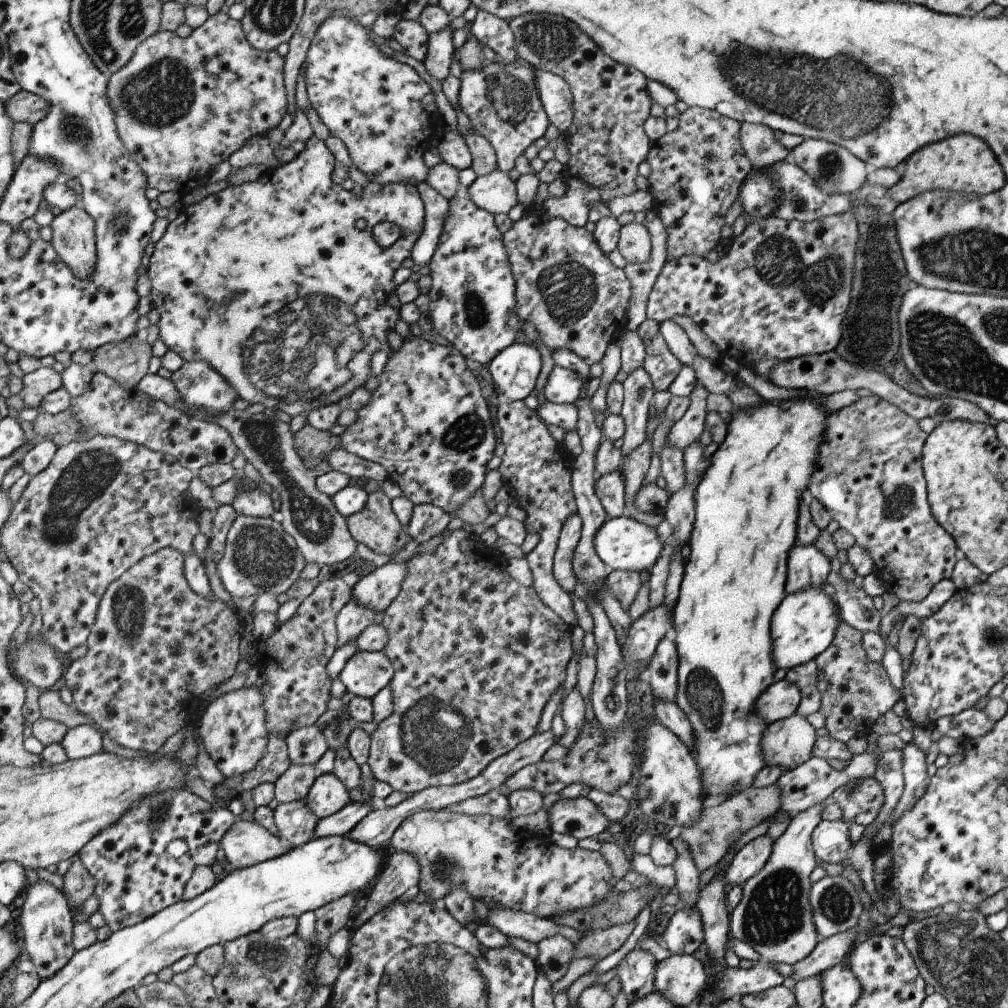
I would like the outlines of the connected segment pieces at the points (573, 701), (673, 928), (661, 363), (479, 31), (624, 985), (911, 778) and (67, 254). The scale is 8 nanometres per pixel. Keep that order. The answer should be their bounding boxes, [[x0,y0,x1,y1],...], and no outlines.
[[556,686,586,750],[662,908,704,955],[636,319,682,391],[471,10,517,62],[616,946,656,1004],[886,743,929,828],[51,205,97,280]]

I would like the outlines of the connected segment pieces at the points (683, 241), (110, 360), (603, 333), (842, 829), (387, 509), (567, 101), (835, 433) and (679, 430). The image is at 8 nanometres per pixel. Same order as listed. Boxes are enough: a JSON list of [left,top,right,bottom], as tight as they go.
[[645,107,753,260],[93,337,153,390],[502,214,632,367],[811,820,854,865],[347,488,410,556],[536,70,574,133],[808,394,957,602],[668,380,709,451]]

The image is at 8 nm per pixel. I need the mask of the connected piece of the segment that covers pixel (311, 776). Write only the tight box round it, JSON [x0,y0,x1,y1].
[274,765,319,803]

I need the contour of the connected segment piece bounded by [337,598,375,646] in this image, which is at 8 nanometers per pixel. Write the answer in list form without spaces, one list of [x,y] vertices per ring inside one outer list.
[[[350,600],[350,603],[342,608],[341,615],[338,616],[338,637],[341,638],[342,646],[364,632],[368,626],[374,623],[375,613],[370,608],[364,608],[358,604],[358,600]]]

